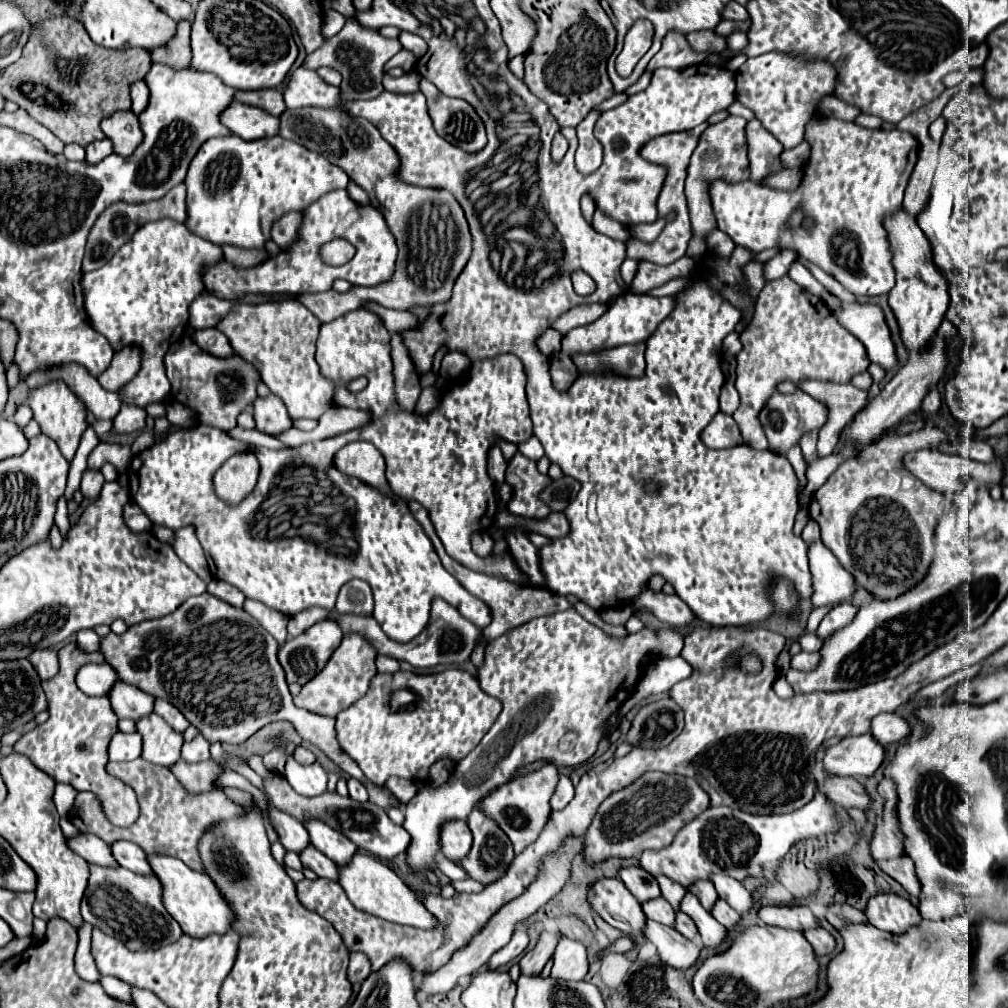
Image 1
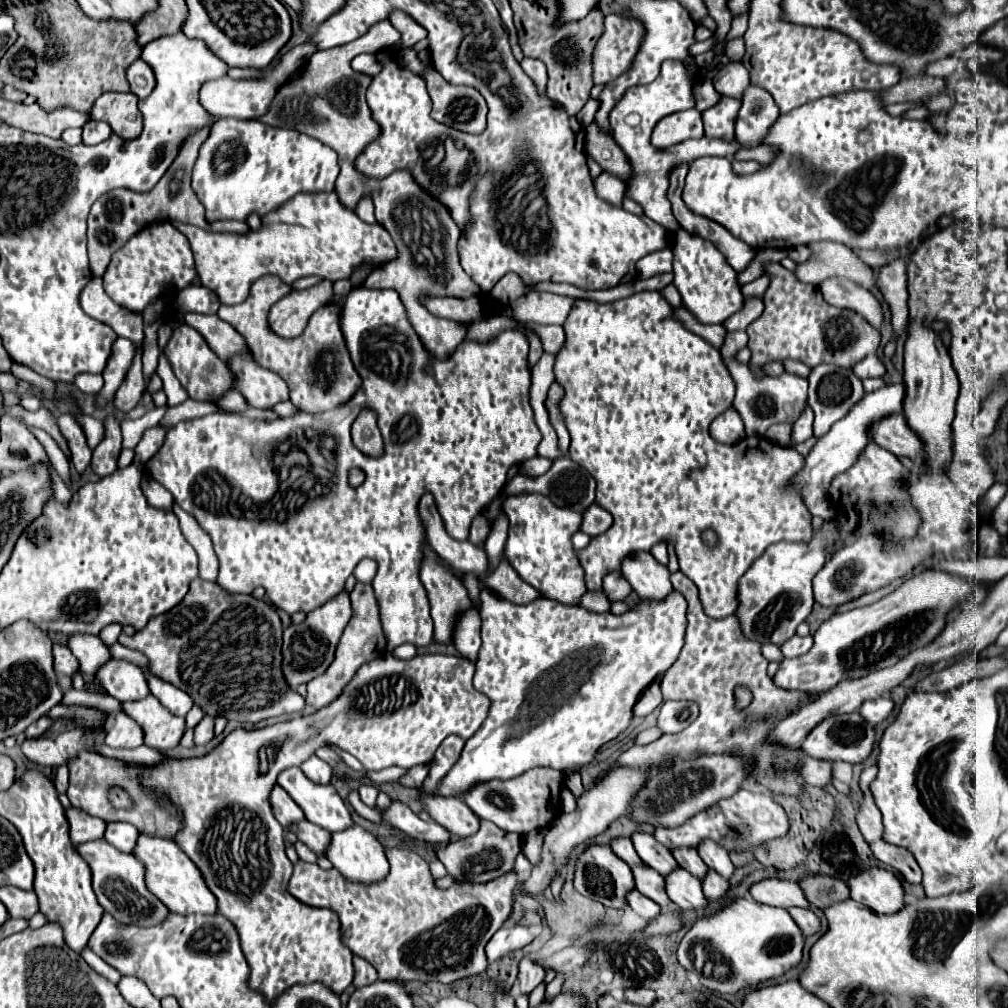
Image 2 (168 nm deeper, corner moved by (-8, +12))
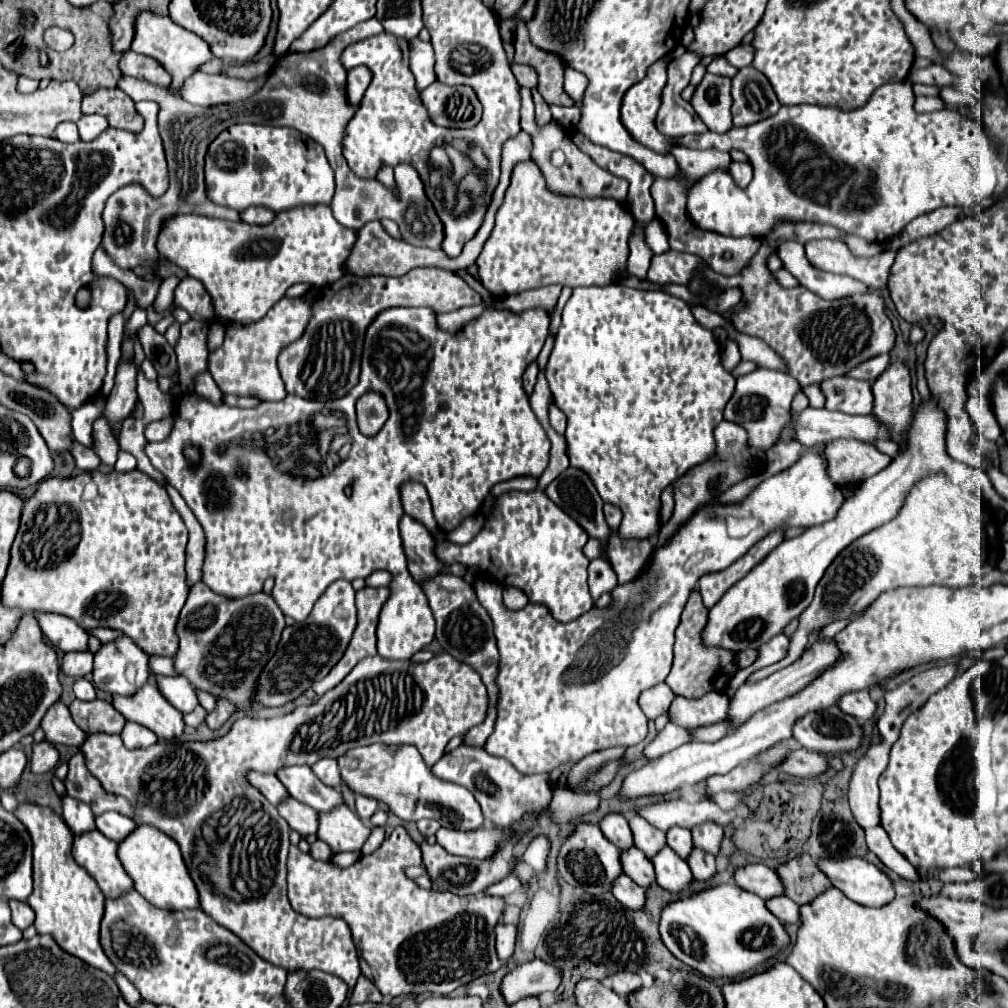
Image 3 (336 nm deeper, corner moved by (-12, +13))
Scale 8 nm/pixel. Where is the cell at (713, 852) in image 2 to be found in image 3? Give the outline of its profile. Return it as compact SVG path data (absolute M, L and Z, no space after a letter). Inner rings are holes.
M707 821L707 825L697 825L695 829L691 829L693 833L693 845L711 853L711 855L717 855L719 851L719 843L723 839L723 829L719 825L715 825L713 821Z

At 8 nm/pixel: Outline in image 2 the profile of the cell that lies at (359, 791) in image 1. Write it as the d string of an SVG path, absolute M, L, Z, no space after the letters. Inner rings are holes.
M361 784L361 788L359 788L359 796L361 796L361 800L367 804L367 806L375 806L375 800L377 800L377 794L379 794L379 790L373 786L373 784Z

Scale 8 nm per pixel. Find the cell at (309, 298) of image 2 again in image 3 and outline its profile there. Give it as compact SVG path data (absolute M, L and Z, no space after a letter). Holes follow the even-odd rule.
M311 295L289 299L283 297L275 303L269 313L255 325L229 327L225 331L225 341L219 349L209 353L207 369L223 393L257 397L263 401L285 399L287 391L277 369L277 357L285 343L299 339L311 319Z

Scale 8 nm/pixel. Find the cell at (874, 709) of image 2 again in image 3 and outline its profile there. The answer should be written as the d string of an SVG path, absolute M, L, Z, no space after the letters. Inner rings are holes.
M853 691L853 693L845 693L843 697L839 697L837 707L843 709L843 713L847 713L847 715L853 715L861 721L867 721L873 717L877 703L871 701L869 691Z

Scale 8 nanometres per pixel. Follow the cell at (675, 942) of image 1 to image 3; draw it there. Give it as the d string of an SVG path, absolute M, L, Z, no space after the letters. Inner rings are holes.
M619 875L615 879L615 885L611 885L611 893L621 905L625 905L629 909L643 909L643 905L645 905L643 887L633 883L627 875Z

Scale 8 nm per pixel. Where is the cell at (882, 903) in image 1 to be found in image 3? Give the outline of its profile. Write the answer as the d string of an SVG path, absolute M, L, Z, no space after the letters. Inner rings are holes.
M847 857L839 861L817 859L815 863L833 887L859 905L883 907L895 899L891 879L861 857Z

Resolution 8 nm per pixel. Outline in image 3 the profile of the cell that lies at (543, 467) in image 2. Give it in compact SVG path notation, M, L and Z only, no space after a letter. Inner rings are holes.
M515 477L515 479L493 485L491 495L499 497L501 493L507 493L507 491L535 491L535 485L537 485L537 479L533 477Z

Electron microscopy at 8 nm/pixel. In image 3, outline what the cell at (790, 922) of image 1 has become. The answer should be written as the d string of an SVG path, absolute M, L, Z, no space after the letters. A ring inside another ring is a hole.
M763 863L739 867L735 871L733 879L735 879L735 885L759 895L761 899L771 899L771 897L783 895L783 885L781 885L777 873L773 873L773 869L769 869Z

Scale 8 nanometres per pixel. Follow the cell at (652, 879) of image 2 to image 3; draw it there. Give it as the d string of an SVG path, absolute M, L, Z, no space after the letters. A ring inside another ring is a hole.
M637 847L631 849L623 849L619 855L619 861L623 865L623 873L629 875L637 885L641 887L649 887L651 883L655 883L655 871L651 861L645 857L645 853Z

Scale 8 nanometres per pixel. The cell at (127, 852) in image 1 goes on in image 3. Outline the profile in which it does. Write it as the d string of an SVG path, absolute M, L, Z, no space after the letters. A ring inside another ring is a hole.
M115 811L95 817L95 825L97 825L97 831L101 831L105 837L109 837L111 841L117 841L117 843L123 841L123 837L127 837L137 827L129 817L119 815Z

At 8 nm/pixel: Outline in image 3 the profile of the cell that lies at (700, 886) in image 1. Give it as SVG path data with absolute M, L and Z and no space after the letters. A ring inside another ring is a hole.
M669 829L667 831L667 845L679 855L679 857L687 857L693 849L693 841L691 841L691 831L689 829Z

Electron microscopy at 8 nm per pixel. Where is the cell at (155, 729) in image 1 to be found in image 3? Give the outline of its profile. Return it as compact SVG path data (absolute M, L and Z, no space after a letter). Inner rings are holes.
M145 683L131 697L113 695L111 705L127 719L151 729L159 739L173 741L183 729L183 715L155 689L155 683Z

